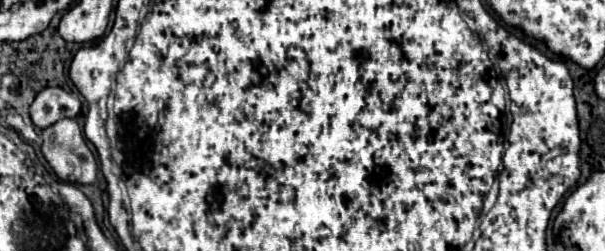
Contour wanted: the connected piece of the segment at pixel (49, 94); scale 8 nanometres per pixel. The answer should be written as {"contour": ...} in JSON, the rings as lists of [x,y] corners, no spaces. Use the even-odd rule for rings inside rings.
{"contour":[[[45,87],[31,103],[31,119],[39,129],[45,129],[59,119],[75,117],[81,107],[76,93],[62,87]]]}

